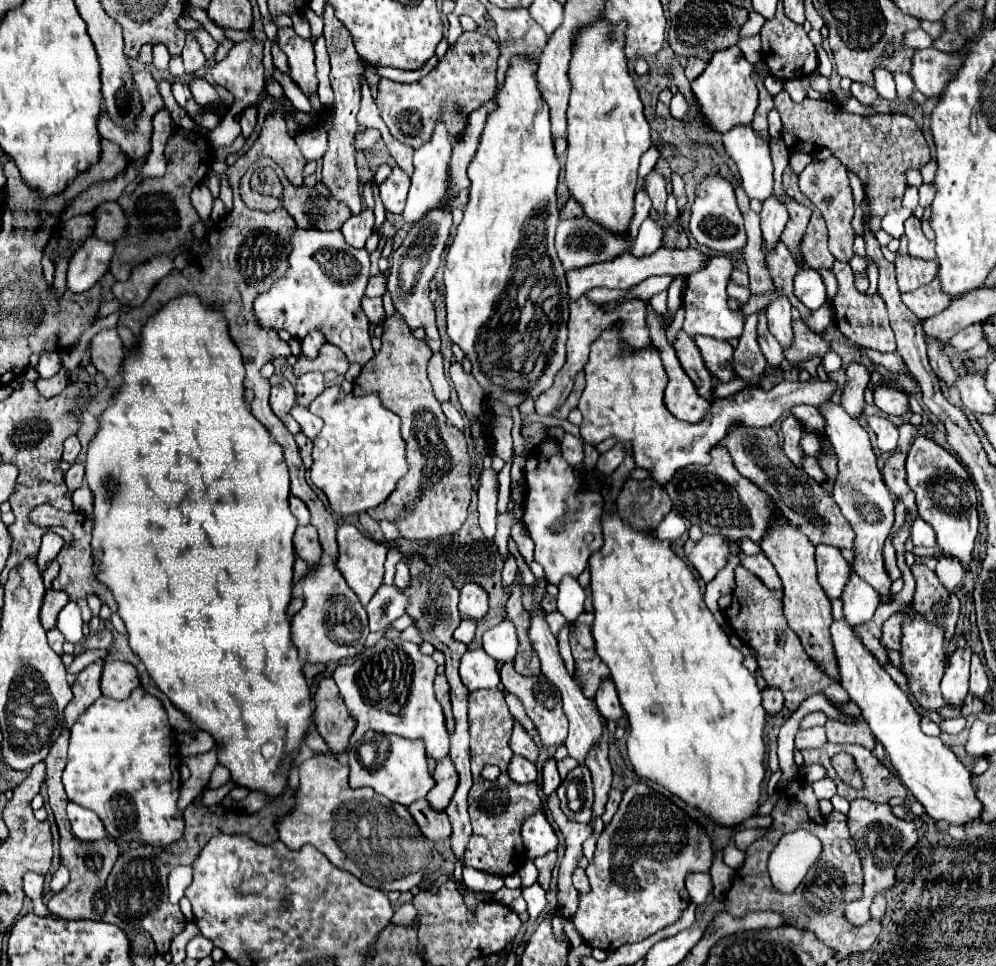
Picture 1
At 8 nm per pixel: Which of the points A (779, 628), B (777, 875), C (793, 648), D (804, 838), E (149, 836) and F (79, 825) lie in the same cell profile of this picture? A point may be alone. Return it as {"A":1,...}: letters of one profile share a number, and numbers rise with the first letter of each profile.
{"A":1,"B":2,"C":1,"D":2,"E":3,"F":4}

